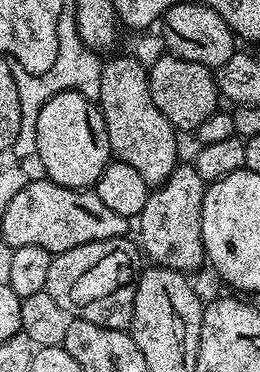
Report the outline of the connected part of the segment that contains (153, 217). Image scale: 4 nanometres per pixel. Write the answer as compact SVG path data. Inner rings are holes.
M180 163L167 181L157 186L144 203L144 211L136 218L137 240L141 252L149 260L151 257L155 266L190 275L193 269L204 265L206 248L202 242L202 200L207 184L194 164Z

